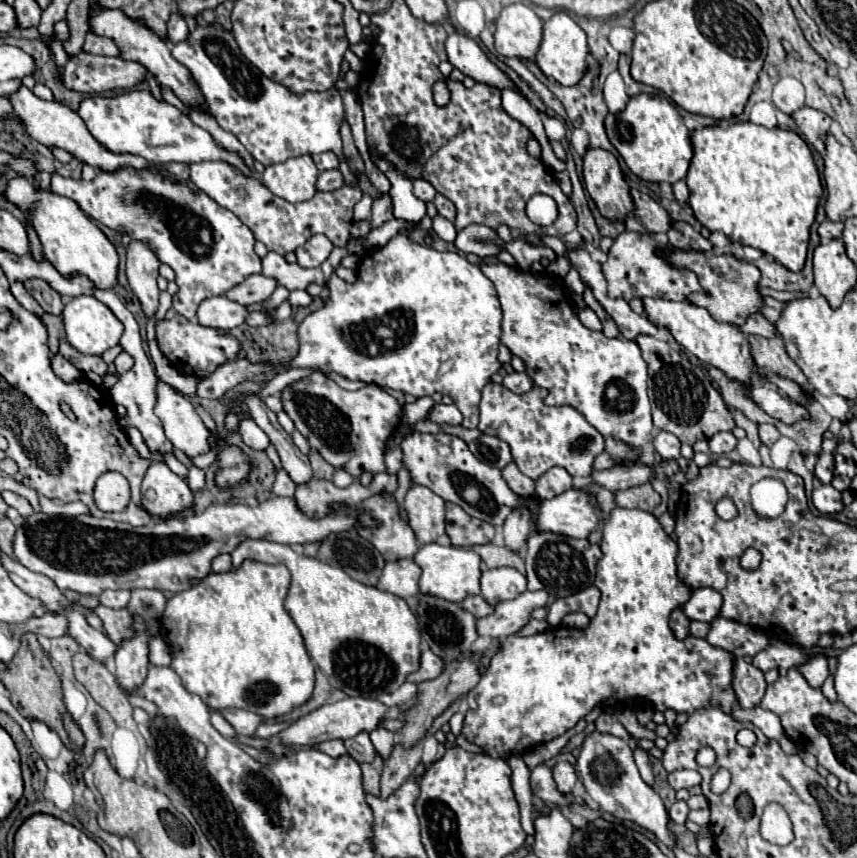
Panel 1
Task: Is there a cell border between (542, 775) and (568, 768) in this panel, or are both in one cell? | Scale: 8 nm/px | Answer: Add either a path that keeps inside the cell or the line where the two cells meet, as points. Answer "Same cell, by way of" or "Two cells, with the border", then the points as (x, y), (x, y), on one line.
Two cells, with the border (553, 769), (554, 781), (556, 781), (556, 785), (562, 793), (566, 794), (576, 791)

